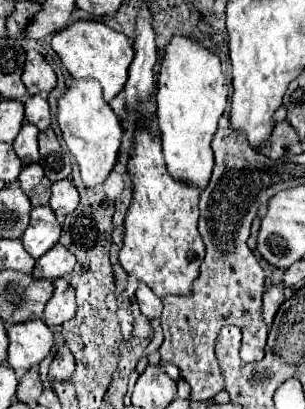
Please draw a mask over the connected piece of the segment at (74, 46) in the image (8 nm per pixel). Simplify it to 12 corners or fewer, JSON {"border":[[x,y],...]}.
{"border":[[78,20],[50,46],[74,78],[98,80],[106,102],[124,88],[132,40]]}

